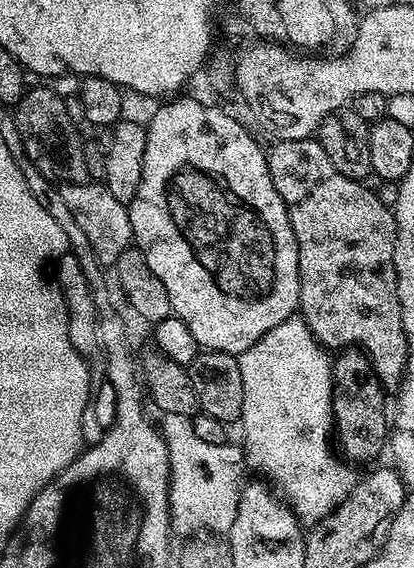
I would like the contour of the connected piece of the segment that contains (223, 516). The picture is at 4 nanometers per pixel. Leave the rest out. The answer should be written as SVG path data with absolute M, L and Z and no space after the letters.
M165 413L162 414L161 420L163 422L158 422L157 428L163 434L171 460L171 493L172 502L175 504L175 525L179 526L179 530L192 530L196 535L204 531L208 534L226 535L233 527L233 519L237 519L239 498L245 484L244 450L230 443L222 445L205 443L205 439L197 435L194 420L186 413Z

